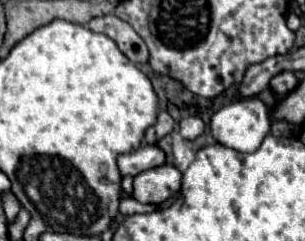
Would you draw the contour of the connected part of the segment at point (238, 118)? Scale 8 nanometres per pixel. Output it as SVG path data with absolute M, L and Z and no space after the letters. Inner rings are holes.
M258 97L230 102L211 117L213 139L239 153L257 151L269 129L269 111Z

